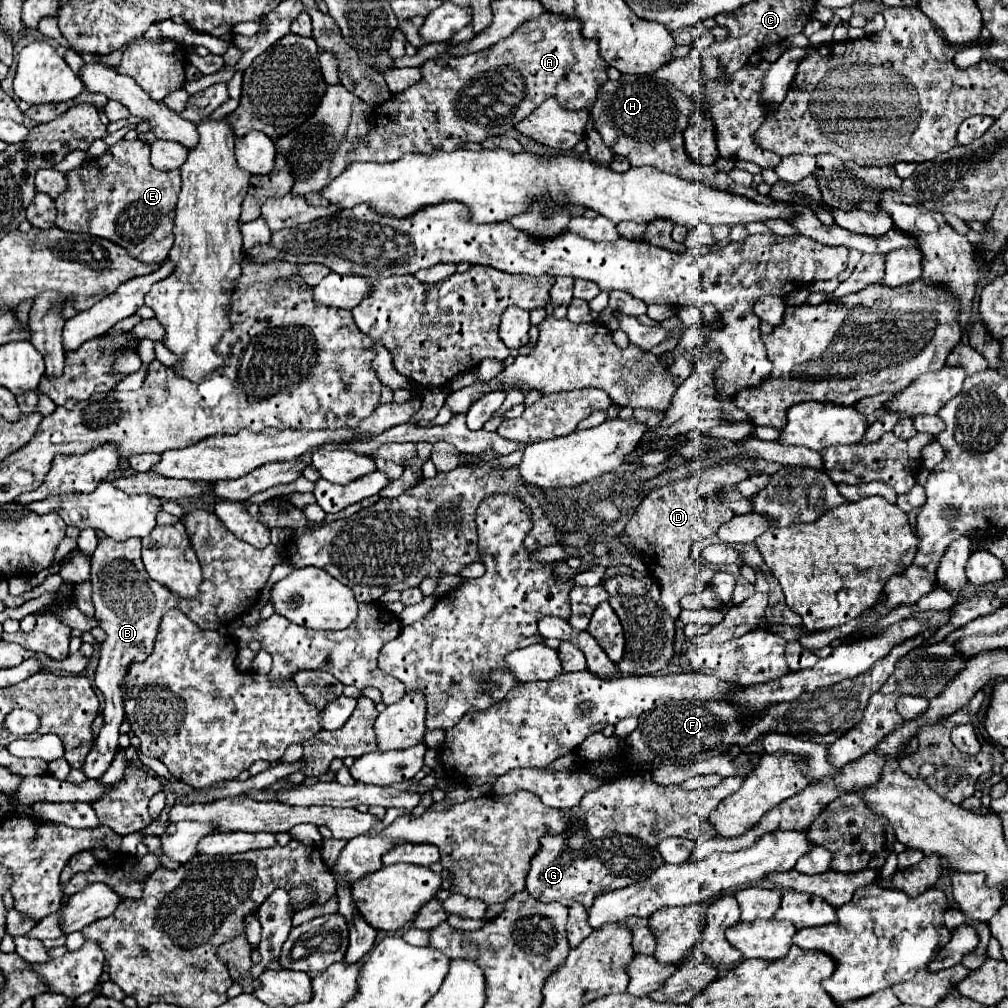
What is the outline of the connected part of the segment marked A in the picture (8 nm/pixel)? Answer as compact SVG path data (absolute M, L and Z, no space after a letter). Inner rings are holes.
M545 13L539 19L531 19L521 25L513 35L501 39L491 45L491 49L483 49L473 55L463 57L437 57L427 59L421 65L421 81L411 85L399 95L391 95L391 99L375 109L373 129L365 139L365 145L357 145L349 157L351 161L397 161L405 153L423 153L431 155L437 149L455 151L463 143L475 141L481 143L487 137L503 135L503 131L515 127L527 115L535 111L547 97L557 97L565 109L591 109L597 97L599 85L607 81L607 63L599 55L597 41L585 39L581 35L581 21L575 17Z

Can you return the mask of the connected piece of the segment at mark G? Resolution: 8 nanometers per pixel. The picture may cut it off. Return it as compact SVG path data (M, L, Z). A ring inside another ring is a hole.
M641 771L641 773L633 773L625 779L617 779L615 783L607 783L607 785L599 787L597 791L591 791L589 795L583 797L583 801L577 807L567 811L571 815L573 823L569 823L569 827L563 831L563 835L543 837L543 841L541 841L543 847L531 861L531 869L527 875L527 891L543 903L559 901L561 905L569 907L571 903L577 901L585 907L591 907L591 903L599 895L599 885L601 885L601 893L607 893L607 891L615 891L615 889L621 889L631 883L639 883L639 881L647 879L663 863L663 857L657 851L657 843L665 837L687 837L697 843L711 839L713 829L707 825L709 813L727 795L735 793L741 787L741 783L743 783L743 777L725 777L717 787L697 789L697 791L687 793L673 785L669 785L669 787L657 785L649 773Z

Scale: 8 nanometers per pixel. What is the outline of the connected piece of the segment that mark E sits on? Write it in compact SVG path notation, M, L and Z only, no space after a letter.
M117 141L111 145L101 157L91 159L87 165L71 169L65 173L67 189L55 199L57 221L55 225L63 231L73 233L89 233L95 237L109 239L121 247L125 247L133 257L143 263L161 263L167 259L167 253L173 245L173 217L175 203L181 191L181 173L175 171L157 171L149 163L149 145L143 141Z

